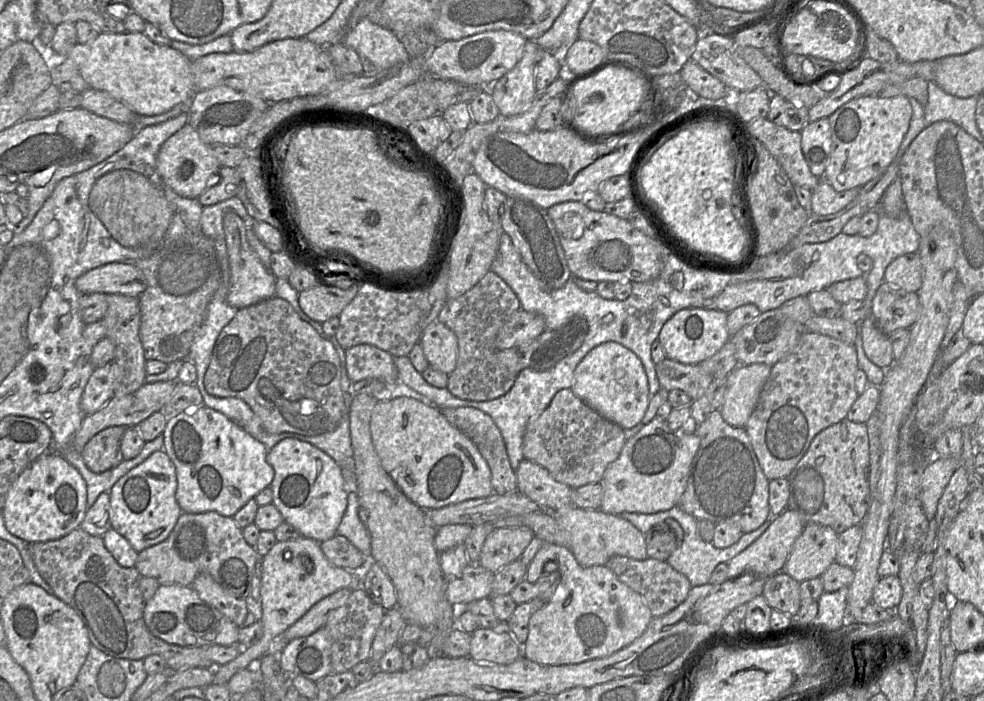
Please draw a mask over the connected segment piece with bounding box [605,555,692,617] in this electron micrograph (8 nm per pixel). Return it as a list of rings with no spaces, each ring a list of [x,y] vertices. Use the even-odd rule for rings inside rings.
[[[616,555],[607,561],[605,566],[621,582],[641,595],[653,617],[659,617],[674,610],[686,599],[692,588],[687,577],[673,569],[666,561],[649,557],[645,560],[635,560]]]

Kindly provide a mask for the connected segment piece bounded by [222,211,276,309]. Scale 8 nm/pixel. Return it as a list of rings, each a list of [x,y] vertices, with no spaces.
[[[229,211],[223,216],[223,231],[226,241],[228,265],[230,271],[229,289],[226,301],[229,305],[241,309],[275,296],[276,277],[267,269],[246,239],[246,223],[235,212]]]

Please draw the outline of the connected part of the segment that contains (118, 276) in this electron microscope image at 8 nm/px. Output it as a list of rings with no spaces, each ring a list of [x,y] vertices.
[[[111,262],[88,270],[75,281],[80,294],[105,293],[139,296],[146,288],[146,278],[142,271],[132,262]]]

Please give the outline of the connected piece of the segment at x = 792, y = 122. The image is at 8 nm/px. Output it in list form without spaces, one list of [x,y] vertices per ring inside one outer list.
[[[771,94],[767,119],[792,131],[802,131],[809,122],[809,108],[795,105],[778,94]]]

